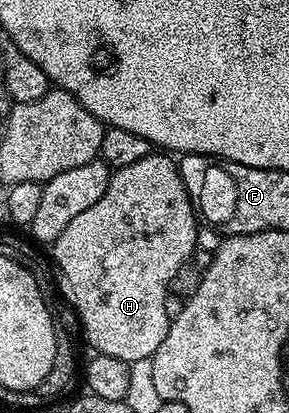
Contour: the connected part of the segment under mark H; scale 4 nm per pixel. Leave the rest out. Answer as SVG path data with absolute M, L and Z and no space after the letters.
M151 151L149 156L140 158L140 162L132 162L132 166L115 168L111 171L108 190L96 201L89 210L84 210L69 224L56 238L52 246L54 252L54 264L62 271L62 280L66 285L62 288L62 296L74 307L78 320L82 323L82 332L86 335L88 343L94 347L93 351L100 356L120 358L127 364L135 364L137 360L148 360L154 355L154 351L164 342L164 334L168 334L172 319L171 309L166 309L166 295L170 292L170 283L178 276L178 271L190 260L194 247L198 244L199 217L196 215L194 203L190 200L188 190L182 181L182 175L178 169L178 160L173 155L163 154L161 151Z

